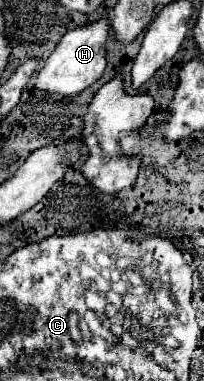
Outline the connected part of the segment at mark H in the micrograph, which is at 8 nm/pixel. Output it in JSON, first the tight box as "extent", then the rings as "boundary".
{"extent":[35,16,109,96],"boundary":[[[107,16],[97,20],[97,22],[67,30],[61,36],[53,54],[45,60],[43,68],[39,70],[35,88],[45,90],[45,92],[63,94],[63,96],[75,96],[75,94],[83,92],[85,88],[89,88],[93,82],[97,82],[103,76],[103,70],[107,66],[107,60],[105,60],[105,40],[107,40],[107,36],[109,36]]]}

